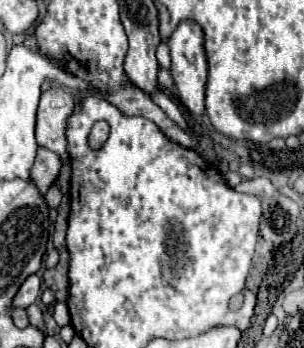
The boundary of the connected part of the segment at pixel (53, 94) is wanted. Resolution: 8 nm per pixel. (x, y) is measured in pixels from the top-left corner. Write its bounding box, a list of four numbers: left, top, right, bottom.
[37,86,75,158]

